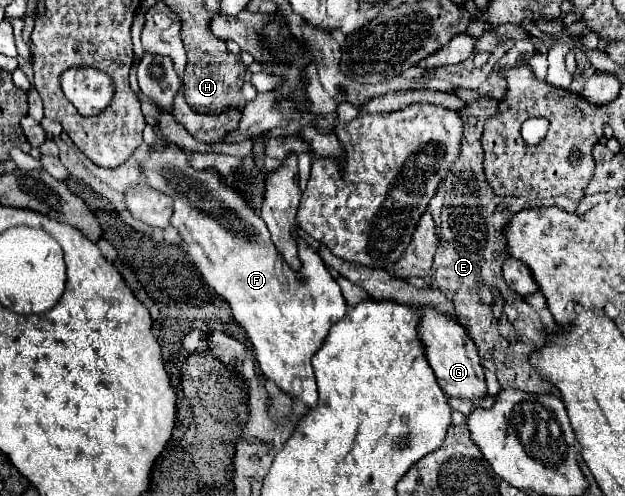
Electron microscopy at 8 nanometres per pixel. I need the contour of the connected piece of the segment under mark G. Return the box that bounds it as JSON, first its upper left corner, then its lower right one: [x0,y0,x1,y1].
[418,307,486,399]

